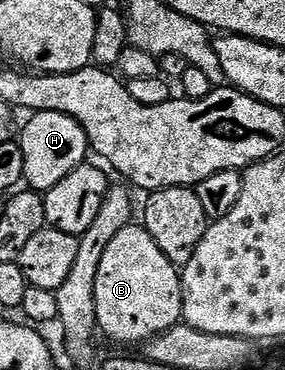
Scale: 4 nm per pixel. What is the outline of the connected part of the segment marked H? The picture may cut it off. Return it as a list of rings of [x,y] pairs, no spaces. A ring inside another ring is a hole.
[[[41,112],[32,113],[31,118],[23,126],[23,131],[18,131],[17,141],[25,156],[25,172],[23,173],[26,185],[36,192],[46,192],[51,190],[69,172],[73,172],[78,166],[84,165],[88,161],[89,147],[87,144],[87,134],[69,116],[61,112]]]

